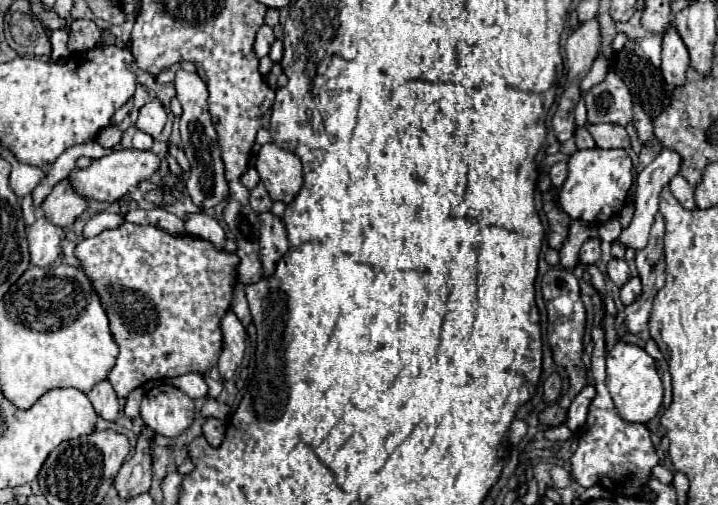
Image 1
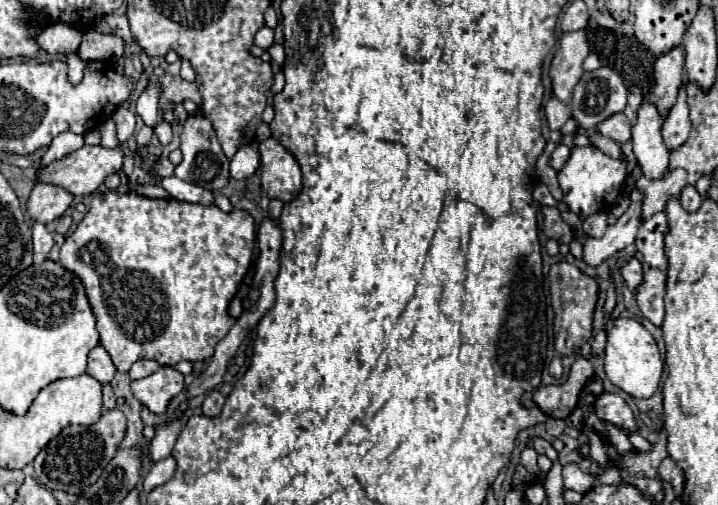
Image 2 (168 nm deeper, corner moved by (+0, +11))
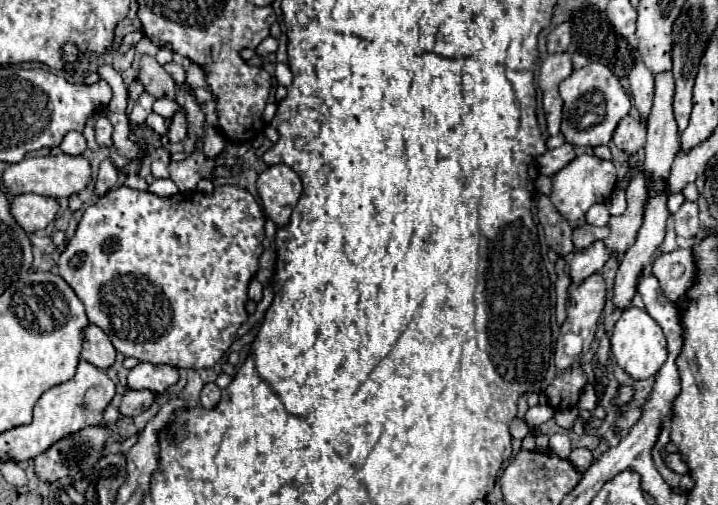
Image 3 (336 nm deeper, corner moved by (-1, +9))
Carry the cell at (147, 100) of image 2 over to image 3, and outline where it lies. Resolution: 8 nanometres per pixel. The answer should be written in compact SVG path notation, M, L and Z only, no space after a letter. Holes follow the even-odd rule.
M158 98L154 102L154 112L164 116L166 120L170 120L176 112L182 112L182 106L176 100L170 100L170 98Z

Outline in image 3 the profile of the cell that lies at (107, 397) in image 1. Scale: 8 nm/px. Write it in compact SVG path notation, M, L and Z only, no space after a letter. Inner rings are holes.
M94 324L82 330L82 360L106 370L114 364L116 350L106 332Z

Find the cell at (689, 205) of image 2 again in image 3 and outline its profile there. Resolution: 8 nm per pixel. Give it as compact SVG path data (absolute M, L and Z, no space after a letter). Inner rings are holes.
M684 202L682 208L674 214L674 226L676 234L682 238L696 238L700 232L700 220L698 220L698 204L696 202Z

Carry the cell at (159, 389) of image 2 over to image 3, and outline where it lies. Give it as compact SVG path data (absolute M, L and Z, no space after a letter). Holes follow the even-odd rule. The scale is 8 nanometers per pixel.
M140 362L128 372L128 386L132 390L154 390L156 394L166 392L172 384L178 382L178 370L168 364L148 364Z

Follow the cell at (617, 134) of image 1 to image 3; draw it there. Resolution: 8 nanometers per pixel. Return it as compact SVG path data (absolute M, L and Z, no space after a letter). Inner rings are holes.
M626 116L622 118L622 122L618 124L612 142L626 152L628 156L634 156L640 148L644 148L646 142L646 122L642 118L632 118Z

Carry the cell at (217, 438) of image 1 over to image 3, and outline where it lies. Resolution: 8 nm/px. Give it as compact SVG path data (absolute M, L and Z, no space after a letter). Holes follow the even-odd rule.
M214 382L204 384L204 388L202 388L202 392L200 392L202 406L204 406L204 408L212 408L212 406L216 406L216 404L220 402L220 392L222 392L222 390L220 390Z

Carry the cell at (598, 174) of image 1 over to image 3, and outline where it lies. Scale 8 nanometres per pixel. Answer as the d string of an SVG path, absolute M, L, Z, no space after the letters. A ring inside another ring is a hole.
M582 154L574 158L566 168L562 168L558 174L552 176L552 192L550 192L550 202L554 208L568 220L572 228L584 226L586 218L584 214L592 204L602 204L610 198L612 190L616 184L616 168L608 160L600 160L594 154Z

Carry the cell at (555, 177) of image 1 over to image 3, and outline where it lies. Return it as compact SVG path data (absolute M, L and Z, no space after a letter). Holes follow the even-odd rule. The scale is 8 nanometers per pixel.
M564 142L562 146L554 148L554 150L548 150L544 152L542 156L536 158L536 164L538 164L538 170L546 176L554 176L558 170L562 170L566 164L570 164L572 160L576 158L574 154L574 146Z

